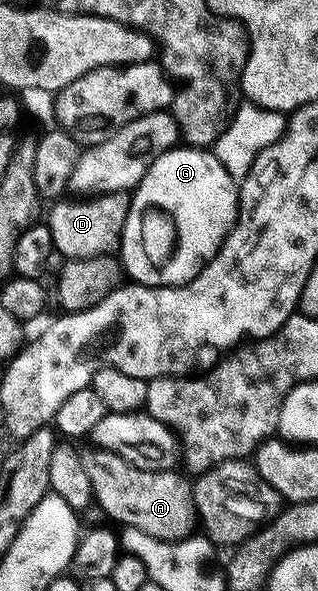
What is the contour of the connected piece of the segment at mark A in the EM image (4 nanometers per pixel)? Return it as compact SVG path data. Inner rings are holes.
M89 446L89 449L82 451L80 455L83 470L87 472L87 478L91 478L96 507L101 507L111 519L118 520L125 528L143 530L143 534L151 534L151 538L160 540L188 540L190 536L194 535L198 519L193 507L193 485L188 479L184 480L186 477L180 471L148 472L139 470L123 458L119 458L119 454L96 446Z

